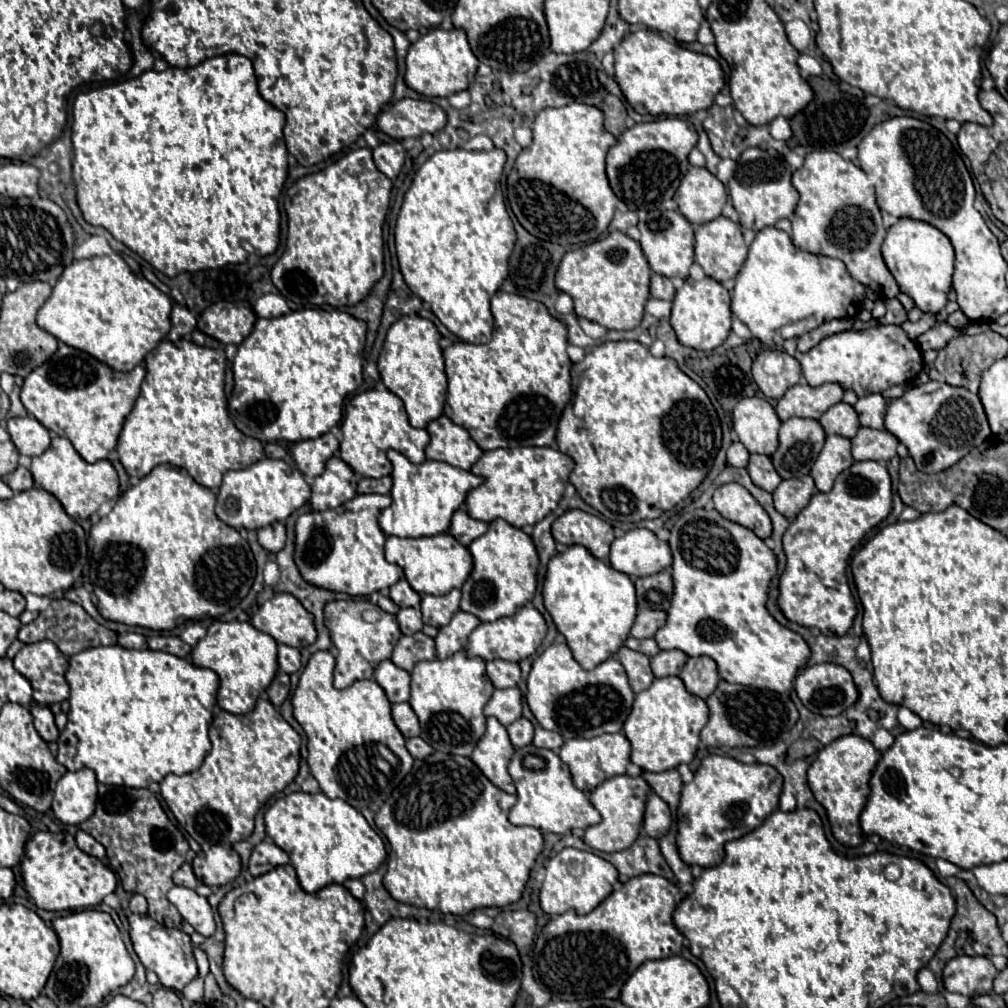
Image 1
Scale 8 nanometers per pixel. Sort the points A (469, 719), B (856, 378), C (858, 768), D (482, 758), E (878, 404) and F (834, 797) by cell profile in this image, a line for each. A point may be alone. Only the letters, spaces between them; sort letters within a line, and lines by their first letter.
A
B
C F
D
E

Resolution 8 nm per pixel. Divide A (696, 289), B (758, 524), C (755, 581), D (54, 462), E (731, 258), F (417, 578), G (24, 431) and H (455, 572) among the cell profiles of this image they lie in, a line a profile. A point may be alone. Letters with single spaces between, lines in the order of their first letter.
A
B
C
D
E
F H
G

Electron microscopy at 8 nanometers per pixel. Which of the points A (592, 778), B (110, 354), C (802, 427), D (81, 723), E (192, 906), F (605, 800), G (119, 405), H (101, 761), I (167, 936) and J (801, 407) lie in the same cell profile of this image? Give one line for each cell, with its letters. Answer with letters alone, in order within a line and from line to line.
A
B
C
D H
E
F
G
I
J

